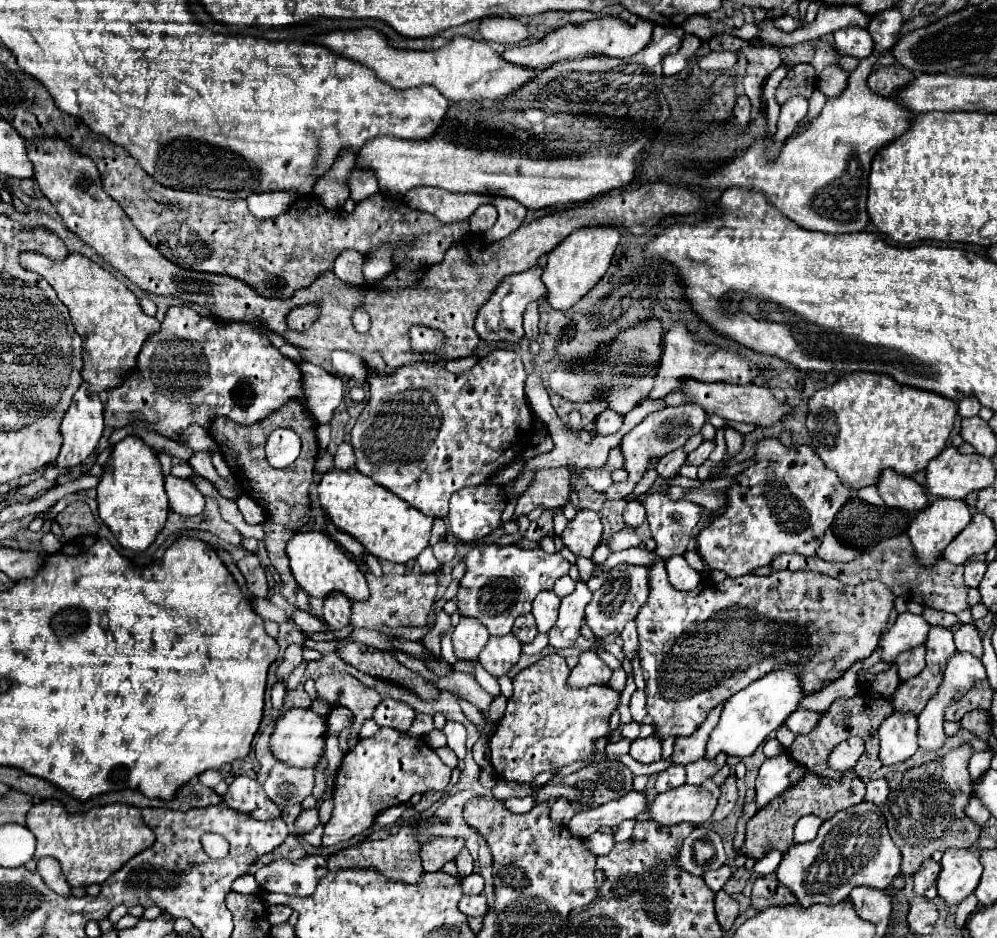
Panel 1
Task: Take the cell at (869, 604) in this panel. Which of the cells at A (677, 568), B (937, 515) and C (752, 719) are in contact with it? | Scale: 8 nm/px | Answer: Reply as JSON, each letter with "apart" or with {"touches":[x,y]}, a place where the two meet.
{"A":{"touches":[676,587]},"B":"apart","C":{"touches":[770,671]}}

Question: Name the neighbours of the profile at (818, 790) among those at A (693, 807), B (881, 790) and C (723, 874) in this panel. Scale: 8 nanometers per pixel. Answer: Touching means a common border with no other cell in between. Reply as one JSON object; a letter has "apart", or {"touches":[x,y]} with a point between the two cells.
{"A":"apart","B":{"touches":[865,792]},"C":"apart"}

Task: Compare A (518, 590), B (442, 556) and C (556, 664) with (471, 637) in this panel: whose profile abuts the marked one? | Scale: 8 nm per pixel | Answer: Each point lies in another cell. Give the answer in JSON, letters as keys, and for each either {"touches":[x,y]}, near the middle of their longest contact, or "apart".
{"A":{"touches":[479,621]},"B":"apart","C":"apart"}

